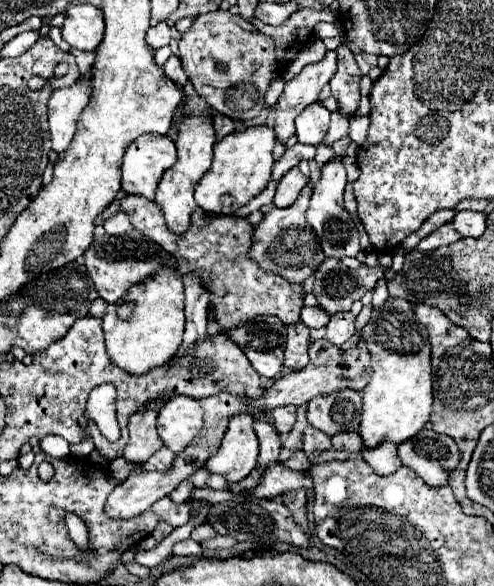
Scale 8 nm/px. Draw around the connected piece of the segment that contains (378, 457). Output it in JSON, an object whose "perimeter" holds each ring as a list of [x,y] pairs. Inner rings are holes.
{"perimeter":[[[381,442],[381,446],[375,448],[363,448],[361,450],[363,460],[377,470],[377,474],[391,474],[391,470],[397,470],[401,466],[401,460],[397,458],[397,446],[393,442]]]}

